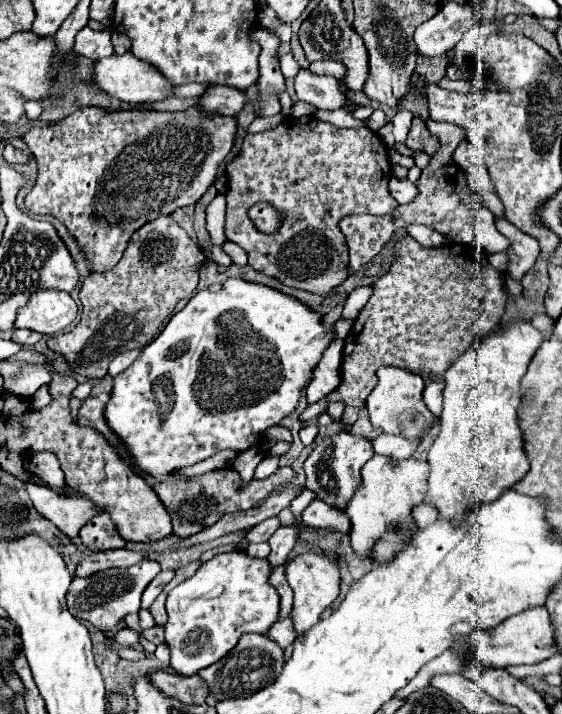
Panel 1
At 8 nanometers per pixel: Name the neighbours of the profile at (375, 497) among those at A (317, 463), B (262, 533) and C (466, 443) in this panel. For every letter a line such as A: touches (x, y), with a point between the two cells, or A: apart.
A: touches (361, 483)
B: apart
C: touches (426, 480)

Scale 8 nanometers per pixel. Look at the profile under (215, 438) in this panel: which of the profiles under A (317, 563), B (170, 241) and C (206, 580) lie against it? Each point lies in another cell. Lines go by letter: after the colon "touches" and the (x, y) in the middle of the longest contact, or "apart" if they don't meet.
A: apart
B: touches (157, 335)
C: apart

